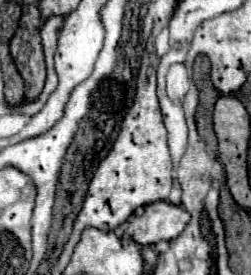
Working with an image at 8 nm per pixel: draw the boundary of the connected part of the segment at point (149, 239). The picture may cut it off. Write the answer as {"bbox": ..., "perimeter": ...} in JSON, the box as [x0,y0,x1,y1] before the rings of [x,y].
{"bbox":[130,201,190,245],"perimeter":[[[154,201],[154,203],[146,205],[144,213],[130,223],[130,231],[138,245],[154,245],[162,239],[166,239],[166,241],[176,239],[188,225],[188,221],[190,221],[190,213],[182,205],[172,205],[170,201]]]}

